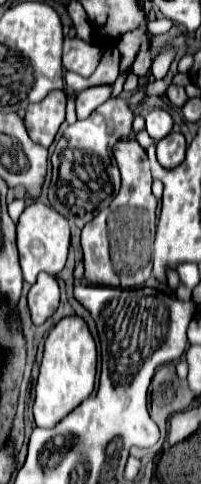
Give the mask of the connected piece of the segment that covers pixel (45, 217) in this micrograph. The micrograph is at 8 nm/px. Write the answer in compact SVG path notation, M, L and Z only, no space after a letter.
M41 201L27 205L17 221L17 251L23 269L23 279L33 285L41 271L57 275L65 267L69 241L71 241L71 229L61 213L57 213L53 207L43 205Z

